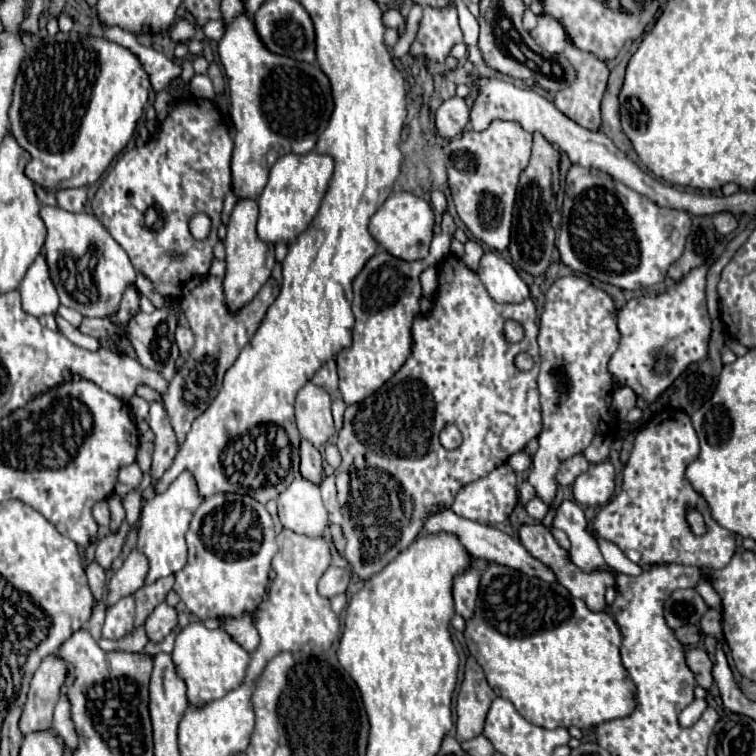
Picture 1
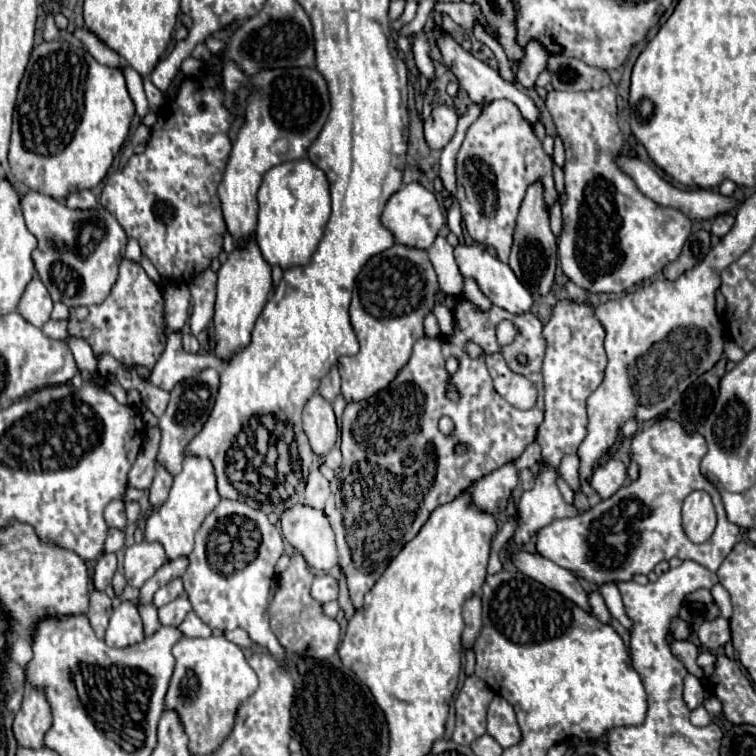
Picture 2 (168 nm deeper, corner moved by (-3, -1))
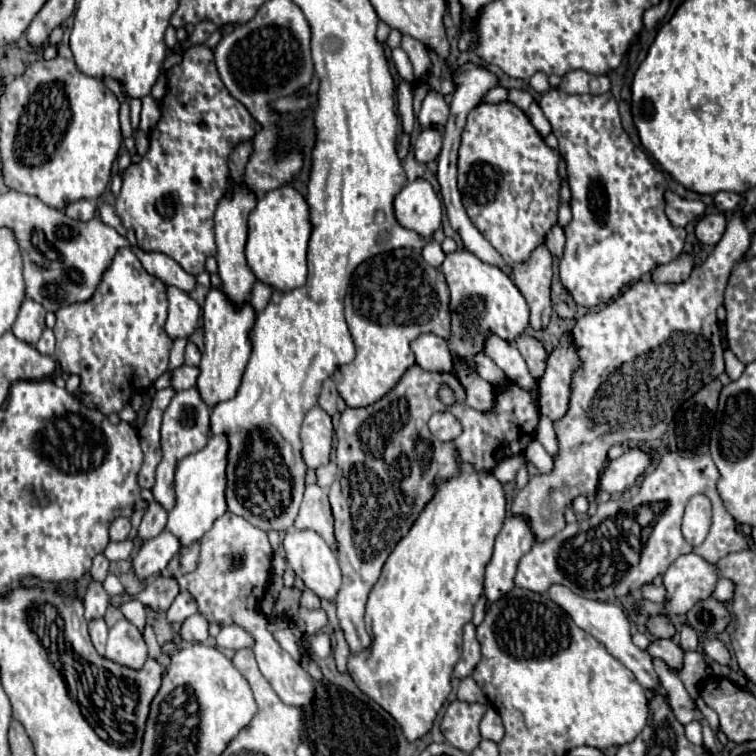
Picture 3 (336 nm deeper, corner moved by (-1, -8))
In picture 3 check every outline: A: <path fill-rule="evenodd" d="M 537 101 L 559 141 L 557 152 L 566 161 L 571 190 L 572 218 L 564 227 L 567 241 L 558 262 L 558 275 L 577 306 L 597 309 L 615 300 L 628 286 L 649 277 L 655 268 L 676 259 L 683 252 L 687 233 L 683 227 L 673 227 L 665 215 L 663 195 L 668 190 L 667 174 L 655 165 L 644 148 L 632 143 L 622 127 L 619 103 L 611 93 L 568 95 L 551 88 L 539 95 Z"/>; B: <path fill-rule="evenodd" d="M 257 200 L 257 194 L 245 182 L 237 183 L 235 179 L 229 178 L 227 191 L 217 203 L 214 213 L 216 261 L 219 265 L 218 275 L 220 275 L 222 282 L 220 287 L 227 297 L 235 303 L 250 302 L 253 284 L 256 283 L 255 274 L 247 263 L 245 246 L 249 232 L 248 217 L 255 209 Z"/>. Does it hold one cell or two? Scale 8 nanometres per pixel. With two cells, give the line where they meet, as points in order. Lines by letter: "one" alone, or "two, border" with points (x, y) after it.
A: one
B: one

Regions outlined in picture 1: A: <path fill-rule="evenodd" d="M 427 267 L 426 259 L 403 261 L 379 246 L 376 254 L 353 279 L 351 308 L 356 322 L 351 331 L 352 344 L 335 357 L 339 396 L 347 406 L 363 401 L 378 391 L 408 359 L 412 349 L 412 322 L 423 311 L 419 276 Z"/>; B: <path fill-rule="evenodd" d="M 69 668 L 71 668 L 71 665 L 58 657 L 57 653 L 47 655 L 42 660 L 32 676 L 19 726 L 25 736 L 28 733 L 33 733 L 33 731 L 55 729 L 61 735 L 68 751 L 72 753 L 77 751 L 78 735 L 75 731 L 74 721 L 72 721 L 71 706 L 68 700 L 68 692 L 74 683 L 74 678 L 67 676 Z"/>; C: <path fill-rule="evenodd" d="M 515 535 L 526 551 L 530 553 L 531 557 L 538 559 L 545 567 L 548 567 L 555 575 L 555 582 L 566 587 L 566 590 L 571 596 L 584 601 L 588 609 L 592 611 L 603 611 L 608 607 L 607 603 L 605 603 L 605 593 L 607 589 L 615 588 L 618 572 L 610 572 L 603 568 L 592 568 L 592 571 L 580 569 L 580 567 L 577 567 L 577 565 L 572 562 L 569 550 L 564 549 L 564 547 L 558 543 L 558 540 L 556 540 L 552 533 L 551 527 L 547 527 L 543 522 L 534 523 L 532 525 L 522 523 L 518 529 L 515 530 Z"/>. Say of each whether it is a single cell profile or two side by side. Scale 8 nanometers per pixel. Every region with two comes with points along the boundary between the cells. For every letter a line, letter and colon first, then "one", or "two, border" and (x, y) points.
A: one
B: two, border (67, 676), (59, 689), (59, 695), (52, 711), (51, 727)
C: one

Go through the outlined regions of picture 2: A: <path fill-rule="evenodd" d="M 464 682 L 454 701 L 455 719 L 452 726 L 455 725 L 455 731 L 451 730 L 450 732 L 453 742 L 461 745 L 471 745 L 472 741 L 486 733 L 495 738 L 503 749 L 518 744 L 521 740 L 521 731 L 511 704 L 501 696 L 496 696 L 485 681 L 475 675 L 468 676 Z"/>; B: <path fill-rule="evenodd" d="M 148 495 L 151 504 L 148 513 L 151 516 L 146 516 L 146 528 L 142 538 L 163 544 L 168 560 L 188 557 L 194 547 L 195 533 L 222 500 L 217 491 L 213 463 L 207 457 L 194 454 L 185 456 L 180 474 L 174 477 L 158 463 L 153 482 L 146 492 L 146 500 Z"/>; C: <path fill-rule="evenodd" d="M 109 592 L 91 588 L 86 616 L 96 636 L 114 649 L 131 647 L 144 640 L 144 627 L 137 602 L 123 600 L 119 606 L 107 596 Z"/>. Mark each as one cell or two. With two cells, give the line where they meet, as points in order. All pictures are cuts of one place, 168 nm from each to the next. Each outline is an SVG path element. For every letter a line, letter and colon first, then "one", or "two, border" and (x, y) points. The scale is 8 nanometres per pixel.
A: two, border (495, 695), (489, 702), (485, 714), (486, 732)
B: two, border (174, 477), (166, 499), (159, 507), (149, 510)
C: two, border (114, 606), (107, 623), (104, 638)

